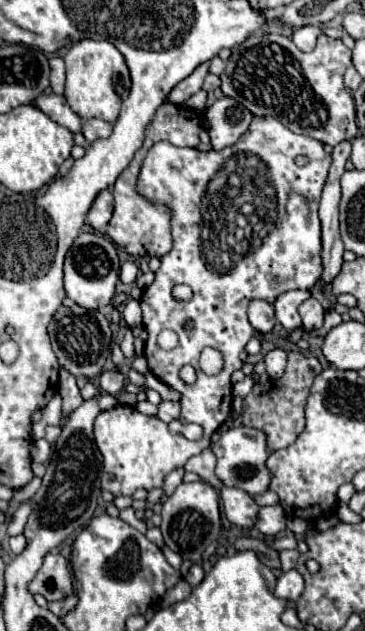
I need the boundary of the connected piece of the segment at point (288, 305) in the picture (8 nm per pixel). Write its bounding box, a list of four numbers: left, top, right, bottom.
[275,291,311,331]

